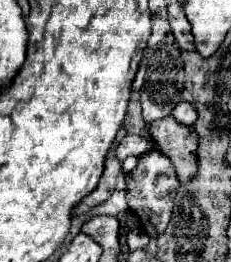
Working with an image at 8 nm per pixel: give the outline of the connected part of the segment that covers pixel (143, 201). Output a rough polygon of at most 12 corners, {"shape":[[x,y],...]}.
{"shape":[[151,150],[127,180],[141,230],[159,236],[171,220],[179,180]]}

